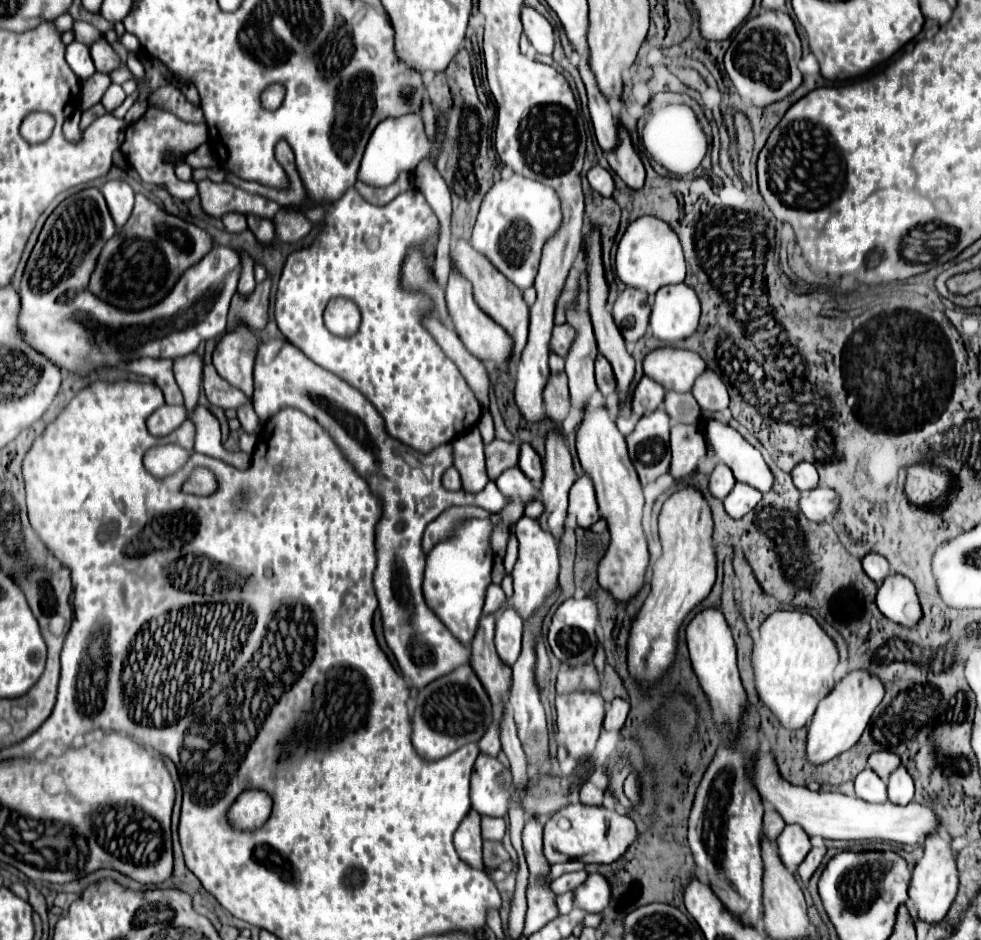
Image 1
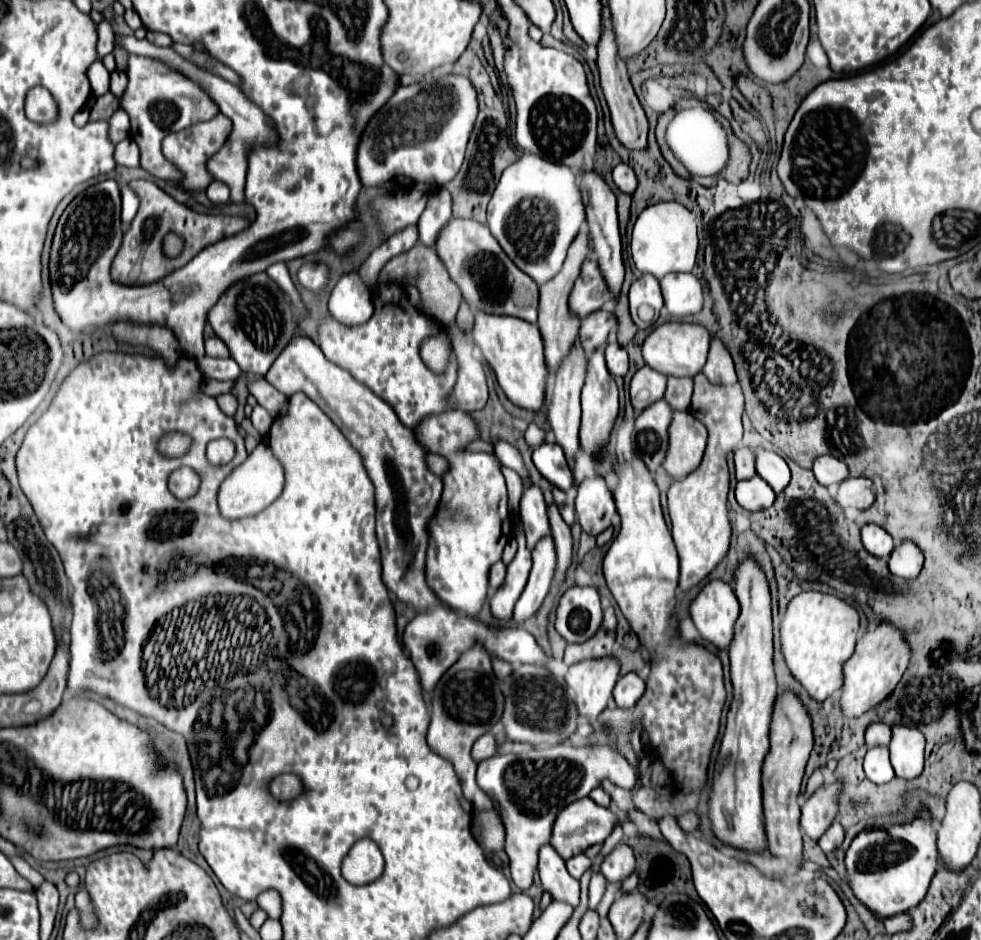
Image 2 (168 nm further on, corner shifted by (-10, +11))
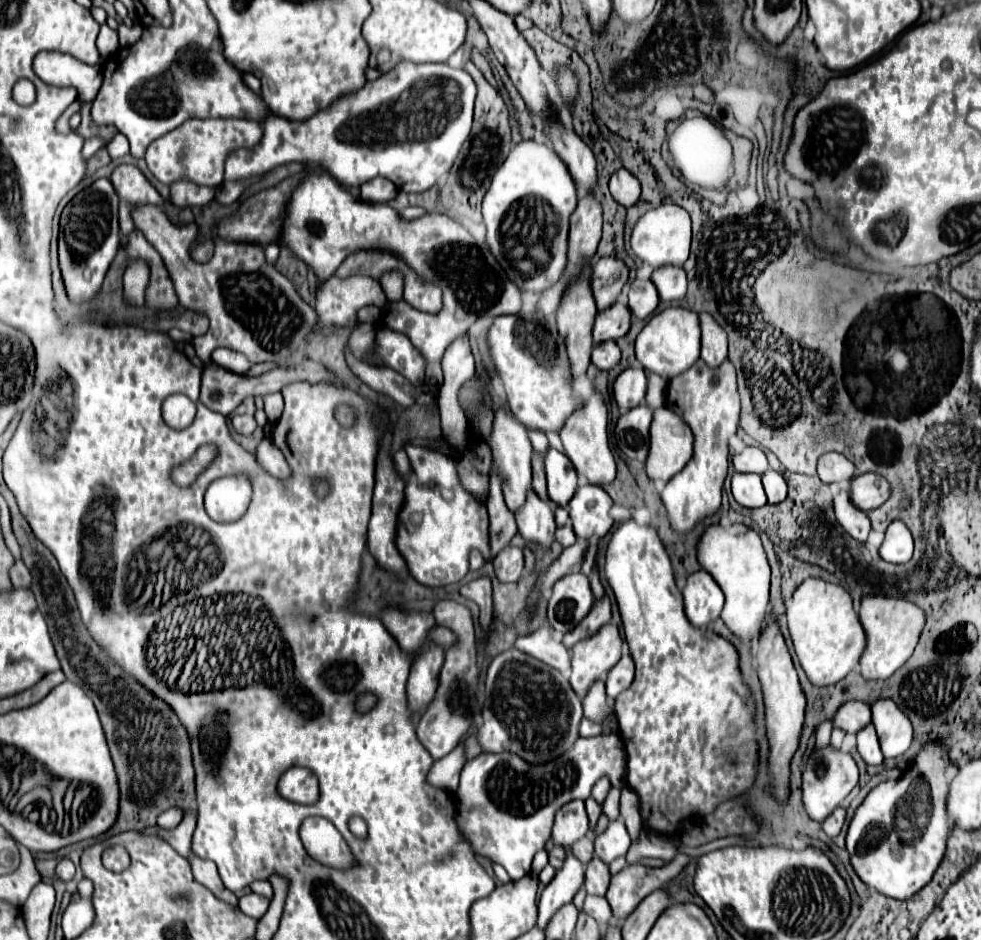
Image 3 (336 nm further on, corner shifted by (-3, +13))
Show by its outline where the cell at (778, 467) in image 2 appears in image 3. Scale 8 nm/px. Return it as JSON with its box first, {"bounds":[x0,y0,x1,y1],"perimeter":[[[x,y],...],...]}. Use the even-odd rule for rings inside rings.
{"bounds":[763,469,787,505],"perimeter":[[[769,469],[763,475],[763,487],[765,487],[765,493],[767,493],[767,503],[769,505],[781,503],[787,497],[787,483],[785,483],[785,479],[777,471],[773,471],[773,469]]]}

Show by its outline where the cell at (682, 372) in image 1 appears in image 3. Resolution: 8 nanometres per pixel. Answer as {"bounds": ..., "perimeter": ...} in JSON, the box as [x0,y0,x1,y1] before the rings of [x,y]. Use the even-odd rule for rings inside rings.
{"bounds":[635,307,699,379],"perimeter":[[[667,307],[653,315],[643,327],[635,343],[635,355],[647,371],[653,371],[663,379],[671,379],[687,371],[699,359],[699,335],[699,315],[695,311],[683,307]]]}

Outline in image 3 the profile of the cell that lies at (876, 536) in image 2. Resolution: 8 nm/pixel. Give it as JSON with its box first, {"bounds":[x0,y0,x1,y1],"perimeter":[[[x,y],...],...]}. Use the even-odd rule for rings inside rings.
{"bounds":[833,491,871,543],"perimeter":[[[839,491],[835,497],[833,497],[833,509],[835,509],[835,517],[837,517],[837,523],[857,541],[865,543],[867,541],[867,535],[871,531],[871,523],[867,519],[867,515],[855,507],[851,503],[851,497],[849,497],[849,491]]]}

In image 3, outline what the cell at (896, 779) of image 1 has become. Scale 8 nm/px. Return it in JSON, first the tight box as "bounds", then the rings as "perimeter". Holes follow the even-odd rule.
{"bounds":[871,699,913,759],"perimeter":[[[893,699],[875,701],[871,705],[871,713],[873,713],[871,721],[877,729],[883,755],[887,759],[903,755],[913,741],[913,727],[907,715],[899,711]]]}

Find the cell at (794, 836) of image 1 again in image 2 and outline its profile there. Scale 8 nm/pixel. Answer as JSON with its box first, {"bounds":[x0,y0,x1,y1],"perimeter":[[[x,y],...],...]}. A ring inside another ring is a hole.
{"bounds":[800,783,840,841],"perimeter":[[[830,783],[822,789],[818,789],[804,805],[802,805],[802,817],[800,817],[800,827],[802,831],[818,841],[824,831],[832,825],[836,817],[836,797],[838,797],[840,783]]]}

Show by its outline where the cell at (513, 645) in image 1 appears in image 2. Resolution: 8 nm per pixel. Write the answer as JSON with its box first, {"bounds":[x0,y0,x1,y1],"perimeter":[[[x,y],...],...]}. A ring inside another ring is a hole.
{"bounds":[514,537,556,623],"perimeter":[[[552,537],[542,539],[534,551],[532,551],[532,571],[528,577],[528,585],[524,587],[516,607],[514,607],[514,621],[516,623],[524,623],[526,619],[530,619],[542,605],[544,597],[550,591],[552,585],[552,577],[554,577],[554,569],[556,569],[556,551],[554,551],[554,541]]]}

